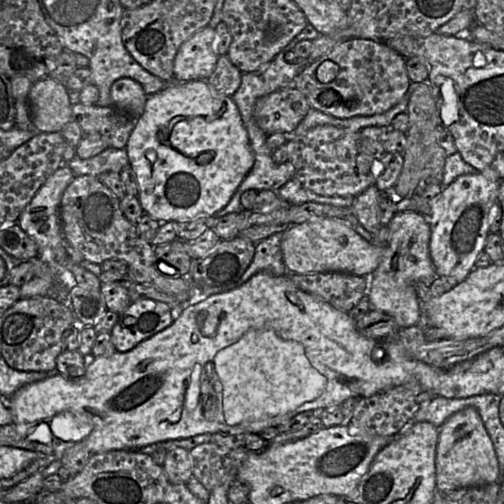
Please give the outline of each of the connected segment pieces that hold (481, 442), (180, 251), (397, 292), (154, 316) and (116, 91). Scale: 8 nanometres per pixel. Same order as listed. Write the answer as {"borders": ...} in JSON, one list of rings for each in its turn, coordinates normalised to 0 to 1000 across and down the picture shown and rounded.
{"borders":[[[[925,808],[887,831],[871,851],[865,889],[865,970],[889,978],[917,966],[962,964],[980,956],[992,962],[992,938],[978,879],[962,851],[954,827],[940,808]]],[[[347,474],[341,480],[308,488],[312,538],[329,550],[359,550],[375,542],[381,510],[367,494],[365,478]]],[[[788,419],[770,450],[772,486],[732,560],[734,615],[774,625],[802,653],[825,645],[835,625],[821,558],[835,558],[851,569],[869,550],[851,502],[855,456],[847,433],[829,421]]],[[[304,593],[260,599],[234,623],[218,665],[230,698],[252,698],[278,679],[335,649],[351,631],[329,601]]],[[[236,155],[222,167],[222,210],[266,236],[286,222],[292,194],[282,169],[260,155]]]]}

